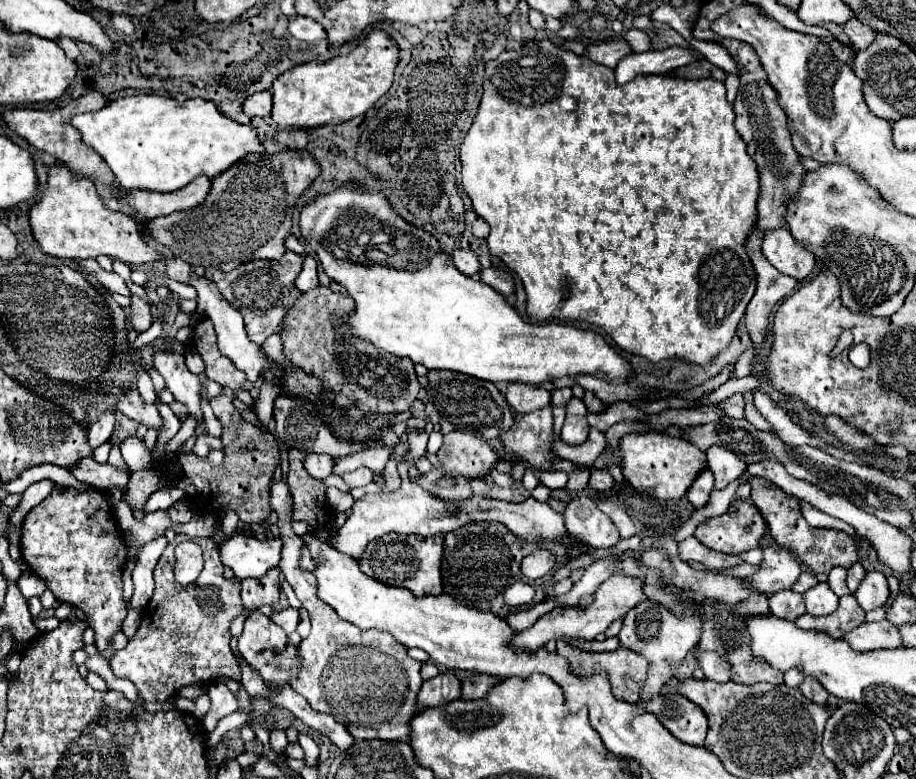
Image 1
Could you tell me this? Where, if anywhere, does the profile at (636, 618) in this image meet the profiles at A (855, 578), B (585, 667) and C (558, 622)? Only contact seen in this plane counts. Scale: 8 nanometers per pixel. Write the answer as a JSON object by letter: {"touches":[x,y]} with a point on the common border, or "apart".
{"A":"apart","B":{"touches":[646,669]},"C":{"touches":[634,606]}}

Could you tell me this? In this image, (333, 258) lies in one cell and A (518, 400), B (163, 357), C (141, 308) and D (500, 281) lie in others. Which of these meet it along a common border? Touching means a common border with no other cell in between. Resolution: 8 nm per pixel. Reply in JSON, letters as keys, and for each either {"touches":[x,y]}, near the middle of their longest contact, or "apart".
{"A":{"touches":[525,383]},"B":"apart","C":"apart","D":{"touches":[492,287]}}

